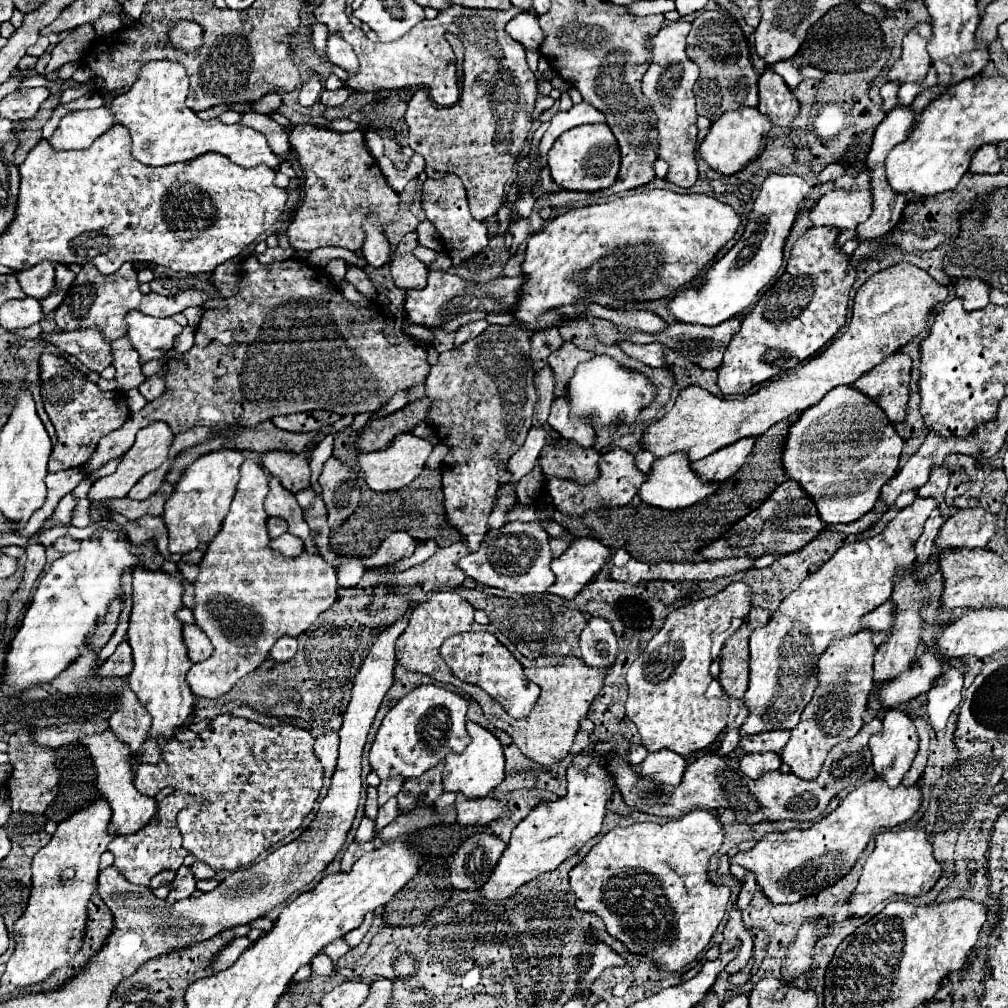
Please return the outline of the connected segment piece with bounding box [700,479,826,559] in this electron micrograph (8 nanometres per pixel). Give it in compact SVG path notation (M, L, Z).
M792 479L784 481L758 509L746 515L736 523L724 537L704 547L700 553L706 559L728 559L728 557L762 557L768 553L792 553L808 545L826 525L818 519L818 509L814 501L794 483Z

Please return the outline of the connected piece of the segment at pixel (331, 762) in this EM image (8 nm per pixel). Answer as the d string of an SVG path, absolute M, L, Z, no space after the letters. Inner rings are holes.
M338 733L318 737L314 743L314 753L318 755L318 759L322 763L324 779L332 777L334 767L336 767L336 759L338 759Z

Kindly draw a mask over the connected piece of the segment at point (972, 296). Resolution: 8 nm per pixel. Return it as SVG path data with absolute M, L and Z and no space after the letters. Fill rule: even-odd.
M958 279L956 281L956 297L962 299L966 311L984 309L988 305L990 285L980 279Z

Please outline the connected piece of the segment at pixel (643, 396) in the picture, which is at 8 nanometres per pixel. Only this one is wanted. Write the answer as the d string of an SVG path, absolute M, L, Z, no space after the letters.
M596 355L576 367L574 377L568 383L568 397L572 417L586 417L588 421L600 421L602 425L630 425L654 399L654 385L642 375L620 367L608 355Z

